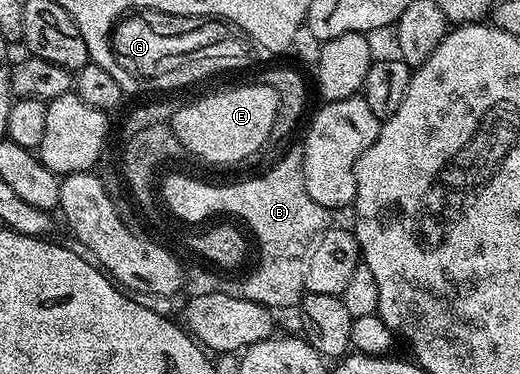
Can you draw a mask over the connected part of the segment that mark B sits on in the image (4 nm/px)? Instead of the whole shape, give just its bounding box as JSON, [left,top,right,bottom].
[187,147,329,310]

